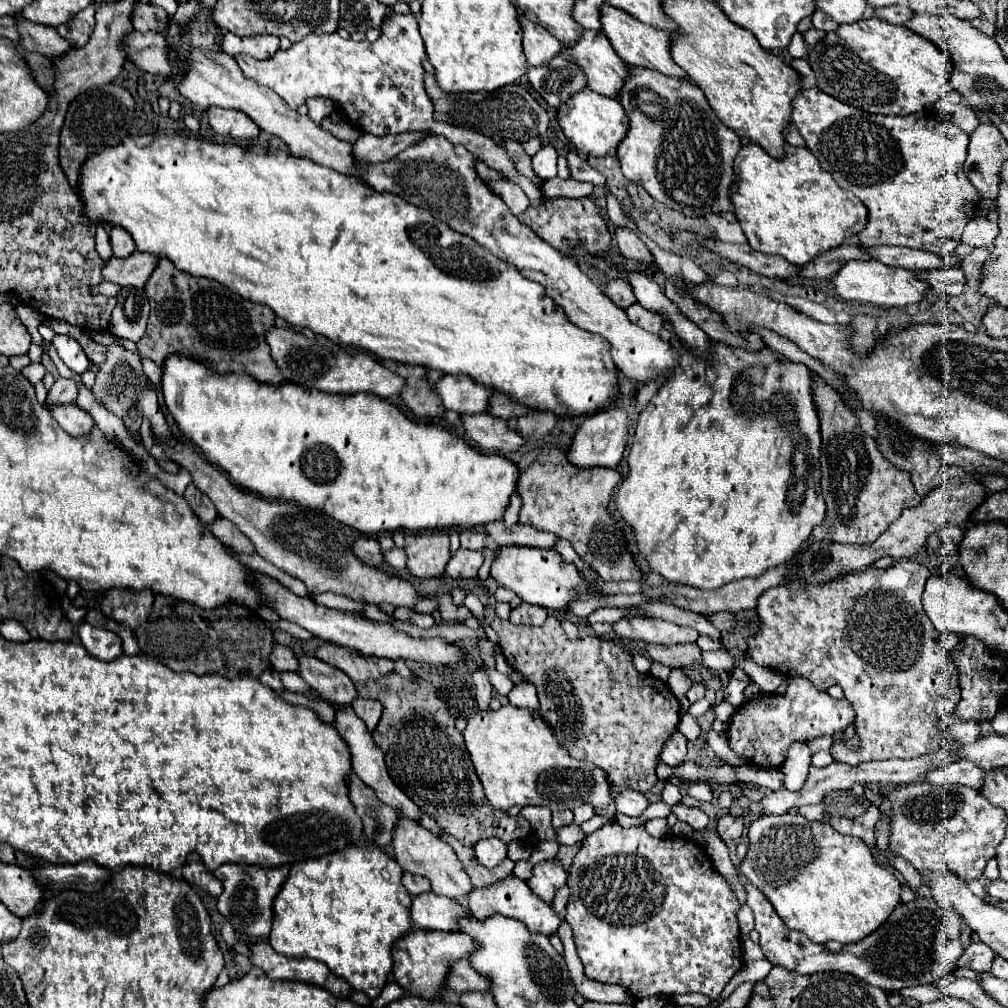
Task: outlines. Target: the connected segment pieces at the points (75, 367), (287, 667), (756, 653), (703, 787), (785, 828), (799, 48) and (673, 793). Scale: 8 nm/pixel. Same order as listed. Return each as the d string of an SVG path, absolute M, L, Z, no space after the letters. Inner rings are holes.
M54 335L52 345L54 345L54 349L58 351L58 357L60 357L74 373L82 375L86 369L92 367L90 361L88 361L88 357L84 355L84 351L82 351L82 347L78 345L76 339L72 339L72 337L68 337L68 335Z
M276 643L272 653L270 653L270 663L276 671L298 671L298 659L294 651L286 645Z
M910 559L896 561L888 569L868 567L866 571L844 575L834 583L822 587L802 587L800 581L790 585L778 585L758 599L756 613L760 615L762 629L748 637L748 653L760 667L770 667L782 675L806 677L818 689L826 691L832 685L844 689L844 697L856 711L856 735L860 745L856 749L836 739L830 747L834 761L856 765L862 761L882 759L914 759L930 751L938 751L946 739L974 741L980 737L978 721L962 721L954 717L956 695L960 693L960 671L954 661L954 651L962 641L956 633L940 633L922 611L920 595L930 577L926 565ZM938 723L948 723L948 731Z
M708 782L693 783L689 787L688 794L703 802L710 802L713 798L711 785ZM694 787L696 787L696 789ZM694 790L696 790L696 794Z
M768 815L752 821L746 829L748 853L740 865L740 873L766 895L788 929L802 931L814 943L830 939L840 943L856 943L878 929L900 903L900 881L888 869L880 867L868 845L860 837L834 831L828 823L808 821L802 815Z
M796 33L796 35L792 37L792 43L788 45L788 51L790 51L792 57L806 57L806 55L808 55L808 49L810 49L810 47L806 45L802 33Z
M667 781L661 794L662 801L670 806L679 803L682 798L679 787L674 785L671 781Z

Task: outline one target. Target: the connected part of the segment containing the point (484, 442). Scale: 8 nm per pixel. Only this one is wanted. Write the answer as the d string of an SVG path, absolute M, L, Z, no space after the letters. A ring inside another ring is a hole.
M486 413L462 415L462 425L468 435L478 447L482 449L496 449L496 451L514 451L518 449L524 439L506 427L506 421L494 419Z

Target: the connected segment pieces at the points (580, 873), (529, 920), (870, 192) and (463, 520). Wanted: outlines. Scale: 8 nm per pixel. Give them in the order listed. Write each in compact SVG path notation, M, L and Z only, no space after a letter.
M606 823L592 835L588 835L580 851L574 855L574 861L568 869L568 889L570 889L570 901L566 907L566 921L574 931L574 943L578 957L584 965L584 975L588 979L600 981L600 983L618 983L626 987L636 999L648 997L648 995L680 995L680 993L702 993L710 997L712 1001L720 999L720 993L728 979L742 967L742 951L740 951L740 933L738 933L738 919L736 913L740 909L740 903L736 895L732 893L726 879L712 867L712 861L706 857L706 851L702 851L696 843L684 837L650 837L646 829L640 827L622 827L620 823Z
M508 875L506 879L500 879L488 887L474 887L474 891L468 893L468 909L474 913L474 917L482 919L484 915L490 915L492 911L498 911L506 917L514 917L524 921L530 931L538 931L538 933L546 933L552 935L558 931L560 925L560 915L554 913L552 907L548 907L538 895L534 895L534 891L530 891L528 883L518 879L516 875Z
M818 87L804 89L802 93L798 93L796 99L794 99L794 103L792 103L792 107L794 107L794 111L792 111L792 123L798 127L798 131L804 137L808 149L816 155L816 159L820 161L820 165L836 179L836 183L842 189L852 191L868 207L868 225L858 235L858 239L862 241L862 245L866 245L866 247L874 247L874 245L898 245L898 247L912 247L912 249L934 251L934 253L940 253L940 255L948 255L948 253L952 253L960 245L962 229L974 217L978 201L980 201L980 195L974 189L974 185L970 183L970 179L964 175L964 169L962 169L964 159L966 159L966 151L968 151L968 135L964 131L960 131L958 125L954 125L950 119L942 121L942 115L936 113L936 111L924 111L924 113L914 113L914 115L906 115L906 117L898 117L898 115L870 115L866 111L860 111L856 107L848 107L848 105L836 101L834 97L826 95L824 91L818 91Z
M170 355L170 363L166 363L166 369L162 369L162 393L164 393L164 403L178 423L182 435L200 447L204 457L214 463L216 467L224 469L234 483L240 487L246 487L248 491L254 491L266 499L284 499L284 501L296 501L304 507L320 509L332 519L358 529L360 533L378 533L378 531L396 531L396 529L410 529L410 531L420 531L420 529L438 529L438 527L476 527L476 525L486 525L502 519L512 493L516 491L516 483L520 479L520 469L516 463L512 463L506 457L500 455L484 455L472 445L464 443L464 439L456 437L448 429L442 429L440 425L420 425L410 421L396 405L392 405L386 399L380 399L370 393L354 393L354 395L330 395L330 393L320 393L314 389L304 389L294 383L284 383L284 385L260 385L250 379L250 375L218 375L202 363L194 363L192 359L186 359L184 355Z

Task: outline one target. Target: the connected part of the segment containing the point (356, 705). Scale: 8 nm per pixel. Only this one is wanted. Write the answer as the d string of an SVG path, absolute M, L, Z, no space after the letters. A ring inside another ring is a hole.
M356 697L352 701L352 709L356 711L356 715L366 723L366 727L370 731L374 731L374 727L378 725L380 721L380 715L382 715L382 703L374 701L374 699L360 699Z

